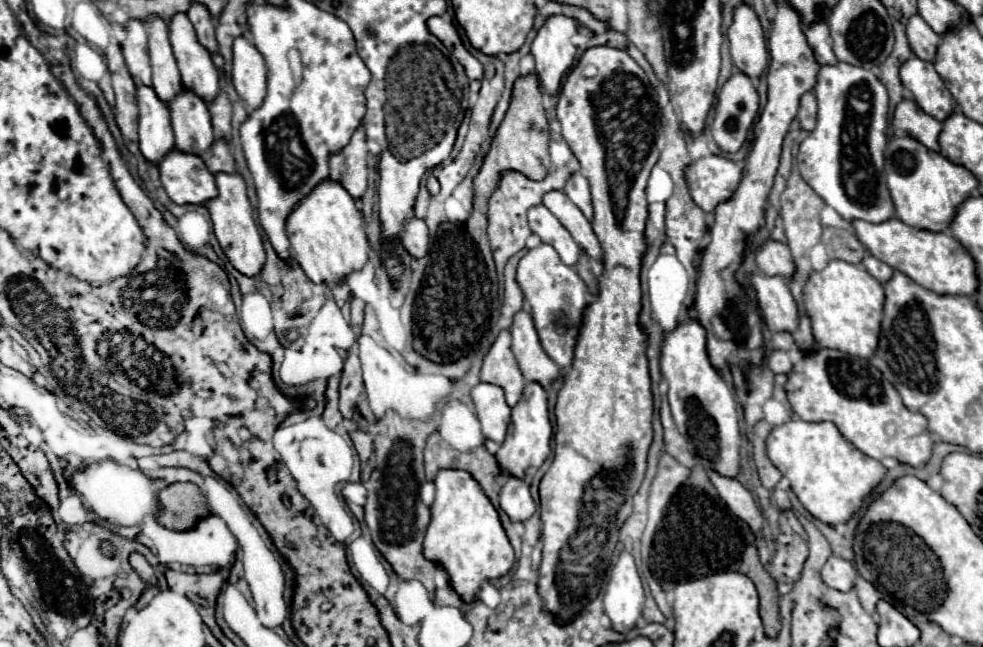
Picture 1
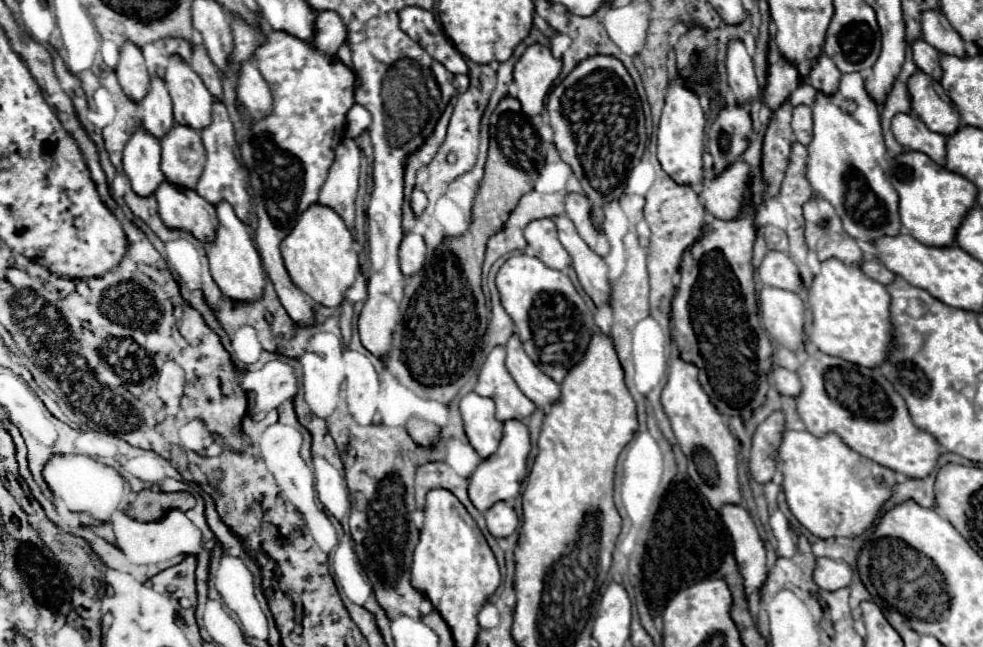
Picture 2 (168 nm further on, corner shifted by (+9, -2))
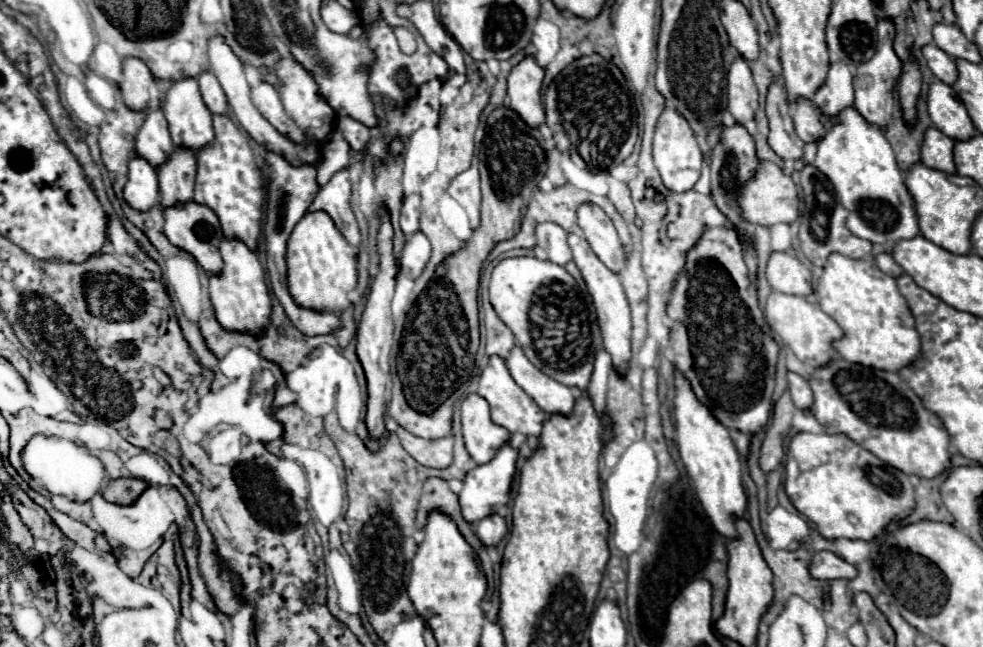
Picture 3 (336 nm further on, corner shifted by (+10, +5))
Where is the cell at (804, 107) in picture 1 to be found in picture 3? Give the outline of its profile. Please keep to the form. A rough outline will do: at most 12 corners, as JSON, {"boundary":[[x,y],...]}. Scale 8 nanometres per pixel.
{"boundary":[[798,101],[792,113],[804,143],[826,135],[810,101]]}

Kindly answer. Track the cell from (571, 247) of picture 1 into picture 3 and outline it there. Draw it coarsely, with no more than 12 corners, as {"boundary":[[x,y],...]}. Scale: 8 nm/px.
{"boundary":[[556,223],[536,225],[536,245],[548,261],[572,259],[566,231]]}

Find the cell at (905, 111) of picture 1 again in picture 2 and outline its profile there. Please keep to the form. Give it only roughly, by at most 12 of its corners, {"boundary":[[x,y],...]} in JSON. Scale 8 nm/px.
{"boundary":[[911,114],[893,118],[893,134],[905,150],[923,152],[943,166],[947,138]]}

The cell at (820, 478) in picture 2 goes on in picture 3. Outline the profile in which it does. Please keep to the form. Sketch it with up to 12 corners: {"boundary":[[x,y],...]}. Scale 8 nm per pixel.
{"boundary":[[796,433],[784,489],[826,539],[914,507],[906,473],[848,435]]}

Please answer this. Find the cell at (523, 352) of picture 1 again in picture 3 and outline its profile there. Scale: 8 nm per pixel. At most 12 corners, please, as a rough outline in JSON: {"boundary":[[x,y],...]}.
{"boundary":[[518,345],[512,379],[542,411],[572,413],[574,391],[536,369]]}

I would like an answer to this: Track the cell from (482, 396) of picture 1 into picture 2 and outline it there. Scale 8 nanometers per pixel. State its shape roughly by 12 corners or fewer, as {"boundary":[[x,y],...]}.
{"boundary":[[471,392],[459,410],[469,444],[485,460],[503,436],[495,402]]}

